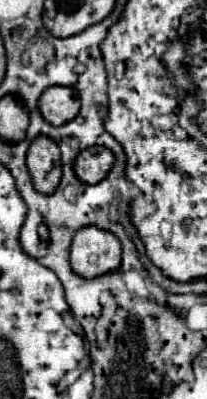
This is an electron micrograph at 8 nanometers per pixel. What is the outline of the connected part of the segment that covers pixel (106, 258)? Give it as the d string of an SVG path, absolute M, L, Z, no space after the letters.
M83 227L73 235L71 243L71 269L83 279L95 279L95 275L107 275L107 271L117 271L121 267L121 243L115 235L101 231L97 227Z

